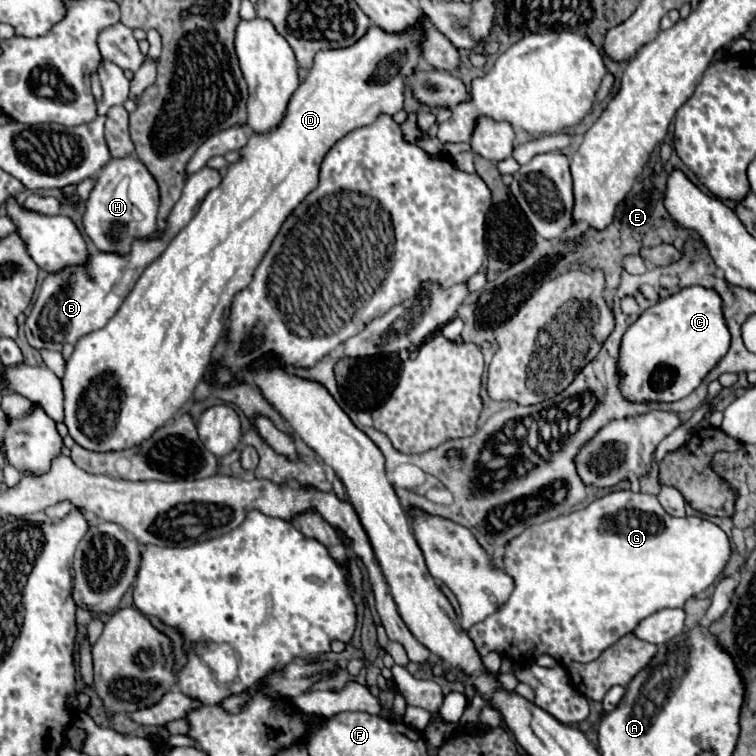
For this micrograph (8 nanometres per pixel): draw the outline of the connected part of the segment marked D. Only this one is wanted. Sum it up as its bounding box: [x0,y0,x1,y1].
[63,26,423,452]

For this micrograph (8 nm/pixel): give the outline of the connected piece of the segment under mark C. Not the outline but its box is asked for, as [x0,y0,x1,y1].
[619,286,731,402]

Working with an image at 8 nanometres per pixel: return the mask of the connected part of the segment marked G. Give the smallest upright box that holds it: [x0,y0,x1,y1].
[469,490,731,666]

